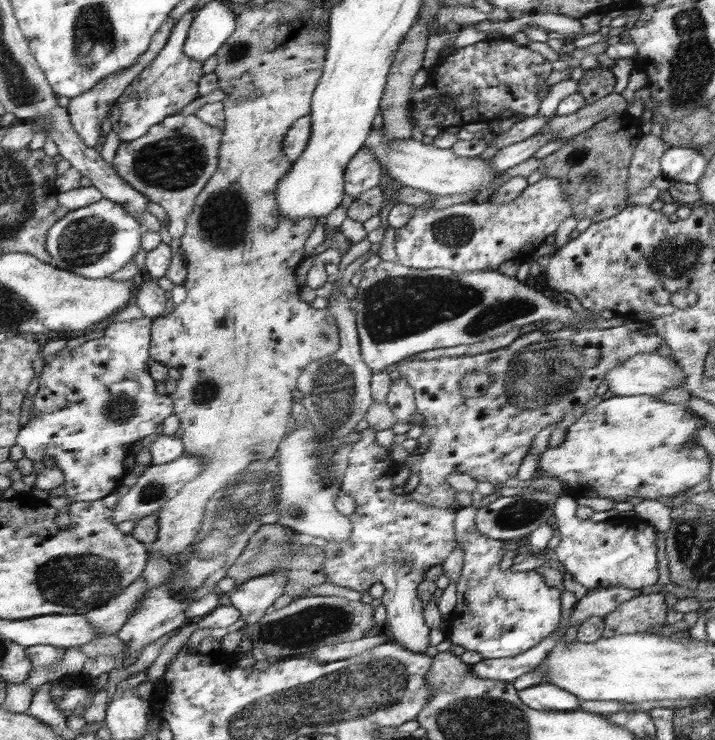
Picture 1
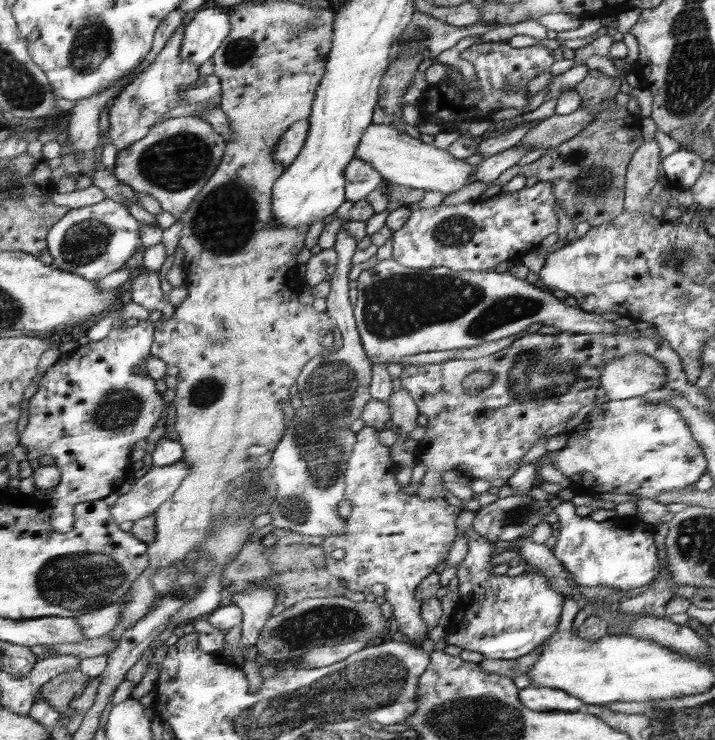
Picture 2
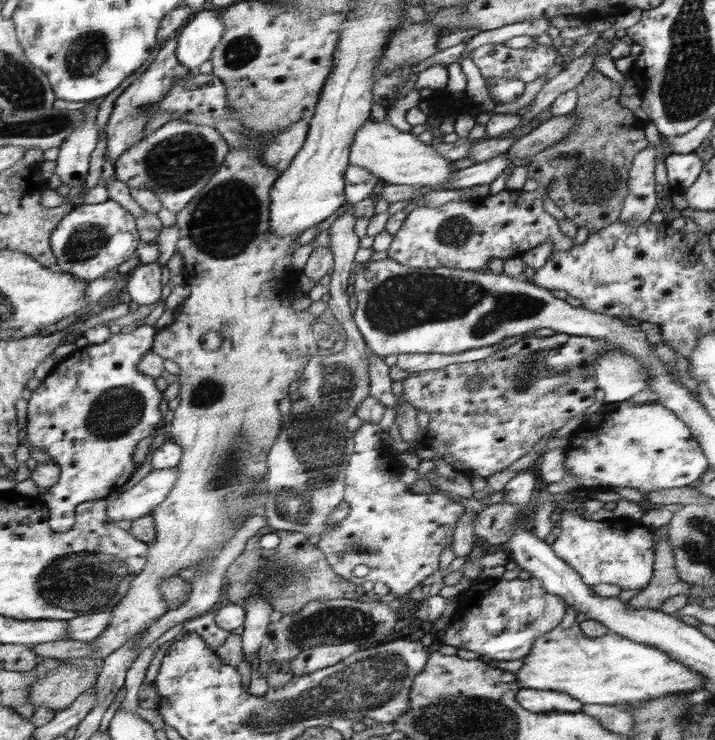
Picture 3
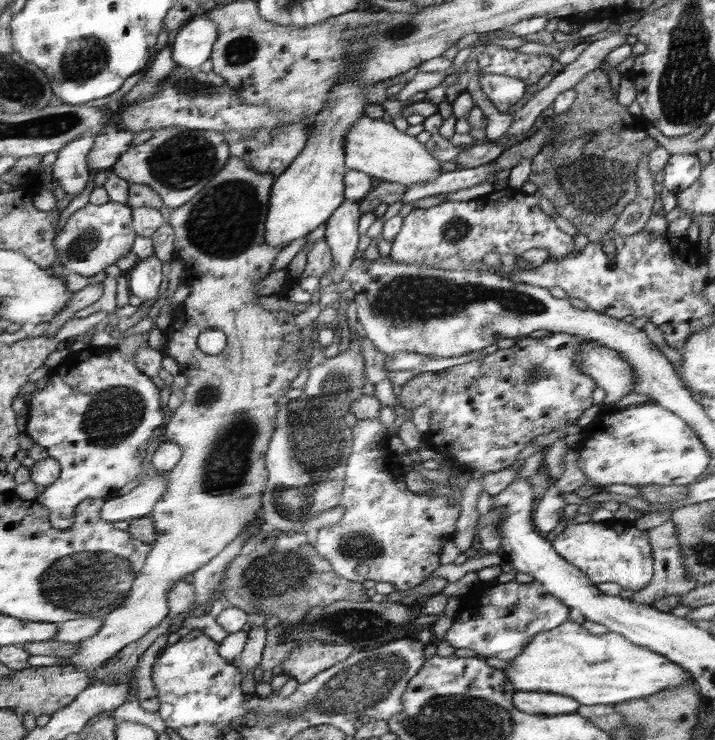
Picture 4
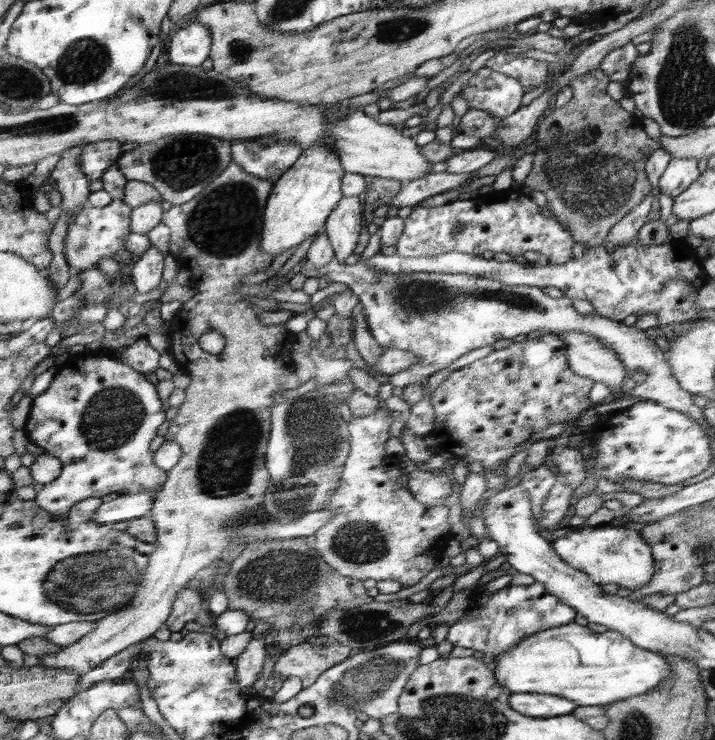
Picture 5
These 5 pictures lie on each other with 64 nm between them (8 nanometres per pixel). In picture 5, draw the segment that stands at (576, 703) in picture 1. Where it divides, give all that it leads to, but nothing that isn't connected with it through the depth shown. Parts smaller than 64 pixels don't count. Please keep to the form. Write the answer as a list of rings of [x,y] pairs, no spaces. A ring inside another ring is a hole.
[[[512,693],[510,704],[520,714],[531,715],[532,718],[550,718],[573,714],[576,702],[568,698],[533,693]]]

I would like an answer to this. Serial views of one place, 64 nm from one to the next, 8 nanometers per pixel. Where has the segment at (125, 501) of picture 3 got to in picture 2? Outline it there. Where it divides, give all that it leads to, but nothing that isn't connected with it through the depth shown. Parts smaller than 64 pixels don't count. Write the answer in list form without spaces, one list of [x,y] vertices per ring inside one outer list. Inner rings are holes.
[[[180,460],[172,466],[153,466],[145,475],[135,479],[132,486],[119,493],[116,503],[110,508],[117,523],[130,520],[135,523],[153,515],[178,489],[190,466]]]

